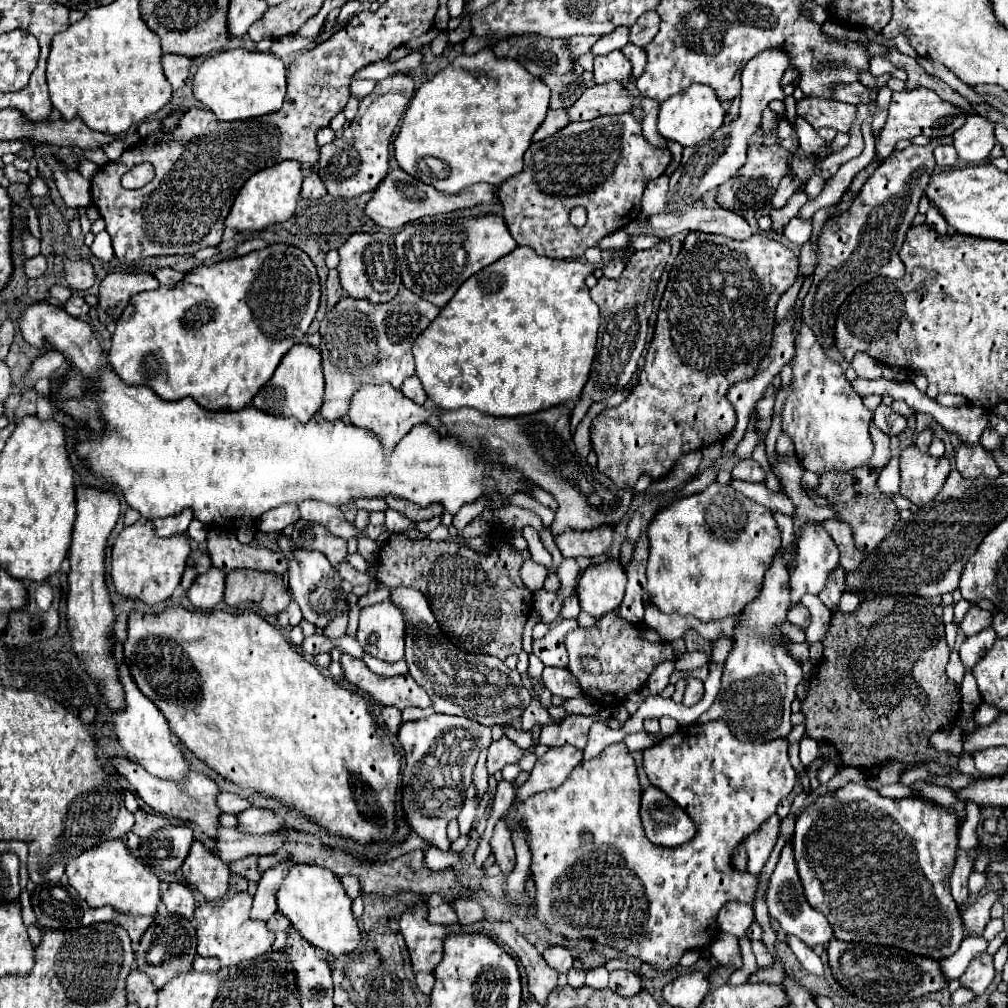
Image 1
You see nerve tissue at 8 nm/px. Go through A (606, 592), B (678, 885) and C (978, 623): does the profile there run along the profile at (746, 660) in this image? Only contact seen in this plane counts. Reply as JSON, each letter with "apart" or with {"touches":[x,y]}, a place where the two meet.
{"A":"apart","B":{"touches":[735,736]},"C":"apart"}

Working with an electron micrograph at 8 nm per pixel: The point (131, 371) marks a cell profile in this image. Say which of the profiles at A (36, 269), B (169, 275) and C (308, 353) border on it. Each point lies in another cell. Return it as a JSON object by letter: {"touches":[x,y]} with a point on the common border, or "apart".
{"A":"apart","B":{"touches":[175,283]},"C":{"touches":[275,369]}}

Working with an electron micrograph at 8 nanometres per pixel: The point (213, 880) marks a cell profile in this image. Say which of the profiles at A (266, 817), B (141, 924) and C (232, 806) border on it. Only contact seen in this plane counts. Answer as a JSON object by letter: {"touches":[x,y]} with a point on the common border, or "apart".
{"A":"apart","B":"apart","C":"apart"}

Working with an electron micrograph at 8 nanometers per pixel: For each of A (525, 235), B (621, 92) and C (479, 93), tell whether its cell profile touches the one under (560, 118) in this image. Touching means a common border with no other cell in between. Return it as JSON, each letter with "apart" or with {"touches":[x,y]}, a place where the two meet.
{"A":{"touches":[552,134]},"B":{"touches":[568,115]},"C":{"touches":[539,126]}}

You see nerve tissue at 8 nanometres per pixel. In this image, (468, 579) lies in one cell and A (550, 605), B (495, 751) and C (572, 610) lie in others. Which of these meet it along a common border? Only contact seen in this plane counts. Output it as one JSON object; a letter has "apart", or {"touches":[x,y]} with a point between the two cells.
{"A":{"touches":[532,600]},"B":"apart","C":"apart"}

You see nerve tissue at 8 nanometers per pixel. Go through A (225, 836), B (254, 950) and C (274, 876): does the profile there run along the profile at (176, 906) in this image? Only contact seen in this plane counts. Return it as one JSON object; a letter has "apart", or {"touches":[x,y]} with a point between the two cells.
{"A":"apart","B":{"touches":[194,911]},"C":"apart"}

